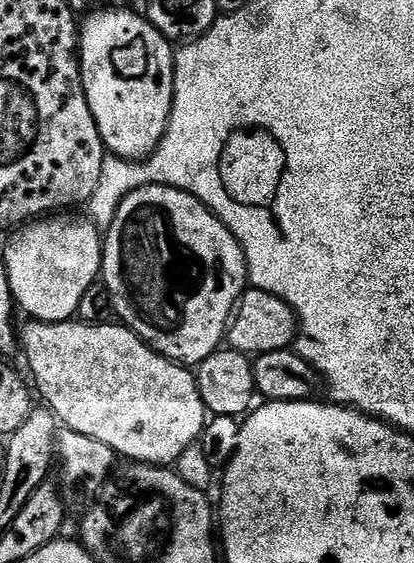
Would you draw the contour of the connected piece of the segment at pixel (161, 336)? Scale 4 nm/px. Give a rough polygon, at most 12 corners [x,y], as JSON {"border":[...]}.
{"border":[[172,186],[103,238],[118,321],[188,368],[248,289],[238,240]]}

